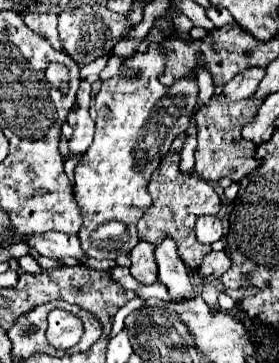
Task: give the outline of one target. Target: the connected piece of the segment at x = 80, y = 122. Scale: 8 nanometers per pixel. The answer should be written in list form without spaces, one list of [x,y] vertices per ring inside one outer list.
[[[82,81],[78,89],[78,109],[68,115],[68,125],[74,129],[72,139],[68,141],[68,157],[82,155],[94,137],[94,121],[88,113],[88,103],[90,103],[90,83]]]

